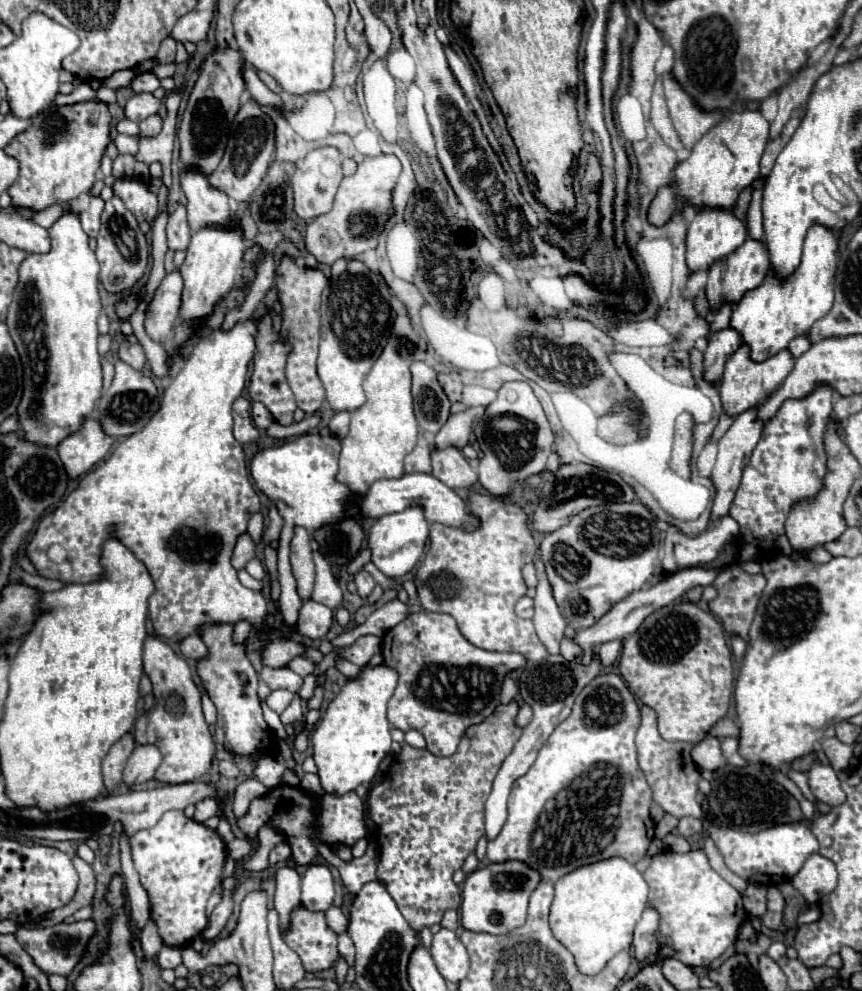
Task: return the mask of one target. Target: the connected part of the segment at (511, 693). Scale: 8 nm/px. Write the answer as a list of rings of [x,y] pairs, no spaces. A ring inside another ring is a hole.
[[[507,676],[505,684],[503,684],[503,690],[501,690],[501,702],[509,704],[509,702],[515,700],[515,696],[517,696],[517,684],[513,682],[511,676]]]

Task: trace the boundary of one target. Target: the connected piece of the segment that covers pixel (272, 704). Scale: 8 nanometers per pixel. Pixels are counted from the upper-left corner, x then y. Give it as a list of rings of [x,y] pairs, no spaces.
[[[275,690],[275,692],[271,692],[271,696],[267,698],[267,706],[269,706],[273,712],[281,714],[281,712],[291,704],[291,700],[293,700],[293,694],[291,694],[289,690]]]

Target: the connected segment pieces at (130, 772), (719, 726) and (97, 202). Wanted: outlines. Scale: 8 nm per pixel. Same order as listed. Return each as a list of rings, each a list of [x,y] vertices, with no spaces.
[[[137,746],[123,770],[123,782],[127,786],[143,784],[155,776],[159,764],[161,764],[161,752],[157,750],[157,746]]]
[[[723,718],[723,720],[719,720],[719,722],[711,728],[709,734],[711,734],[711,736],[717,736],[717,738],[739,736],[739,726],[737,726],[737,722],[733,722],[733,720],[729,720],[729,718]]]
[[[93,196],[89,208],[79,214],[81,216],[81,226],[87,232],[87,236],[91,236],[91,238],[95,238],[97,232],[99,232],[99,218],[101,218],[101,212],[103,212],[103,204],[105,202],[99,196]]]

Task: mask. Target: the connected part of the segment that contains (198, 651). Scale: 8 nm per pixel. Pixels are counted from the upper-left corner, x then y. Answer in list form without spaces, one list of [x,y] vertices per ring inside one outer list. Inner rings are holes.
[[[189,636],[181,642],[181,654],[185,658],[191,658],[191,660],[203,660],[209,656],[209,650],[205,646],[205,642],[199,638],[199,636]]]

